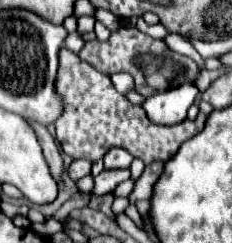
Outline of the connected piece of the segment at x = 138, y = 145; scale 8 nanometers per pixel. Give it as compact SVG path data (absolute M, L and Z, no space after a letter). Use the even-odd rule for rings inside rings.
M69 49L59 51L59 73L57 73L57 93L65 99L63 115L57 117L57 141L65 155L73 159L89 159L91 163L103 159L111 147L123 147L133 157L139 157L145 165L153 161L167 163L169 157L177 153L181 143L195 137L205 127L205 115L199 113L195 121L185 119L175 127L147 127L147 115L141 105L133 105L121 93L115 91L111 79L97 73L89 63L81 61ZM99 155L99 159L97 159Z

